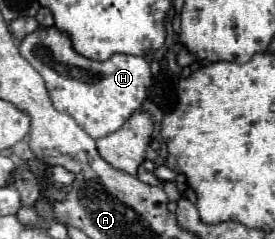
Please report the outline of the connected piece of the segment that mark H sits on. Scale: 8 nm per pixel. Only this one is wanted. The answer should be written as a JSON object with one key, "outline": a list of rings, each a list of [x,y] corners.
{"outline":[[[38,27],[20,43],[20,55],[42,75],[54,107],[76,119],[94,139],[118,131],[130,115],[142,107],[146,91],[154,83],[150,63],[136,55],[112,55],[106,61],[92,61],[74,51],[68,33],[52,27]]]}

